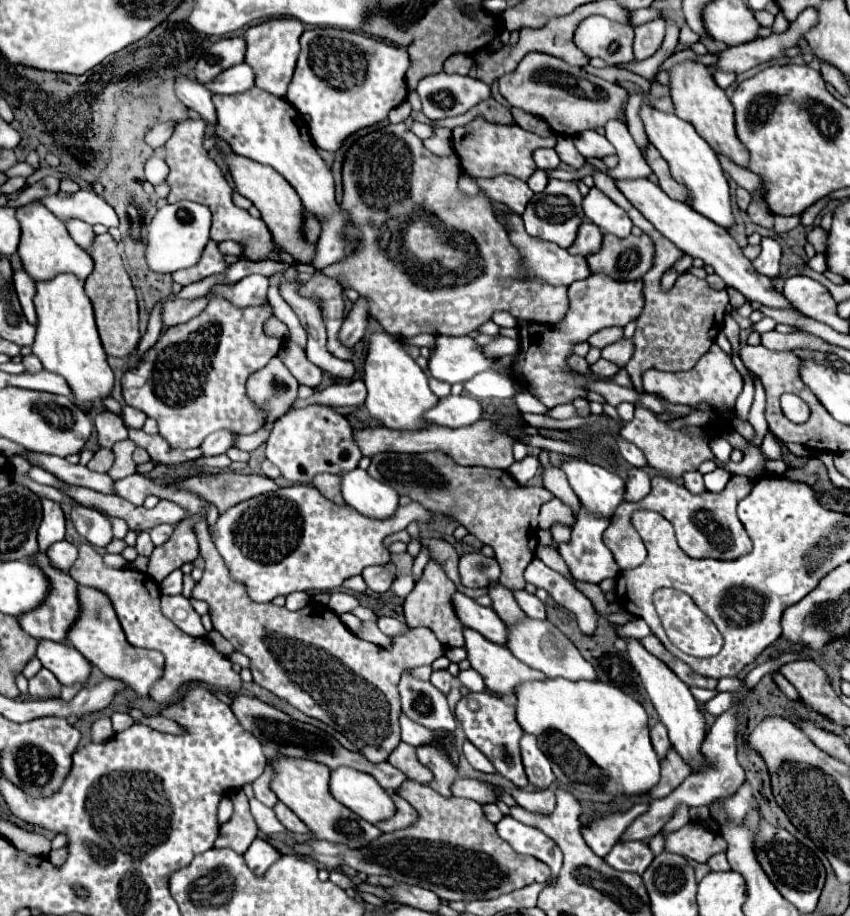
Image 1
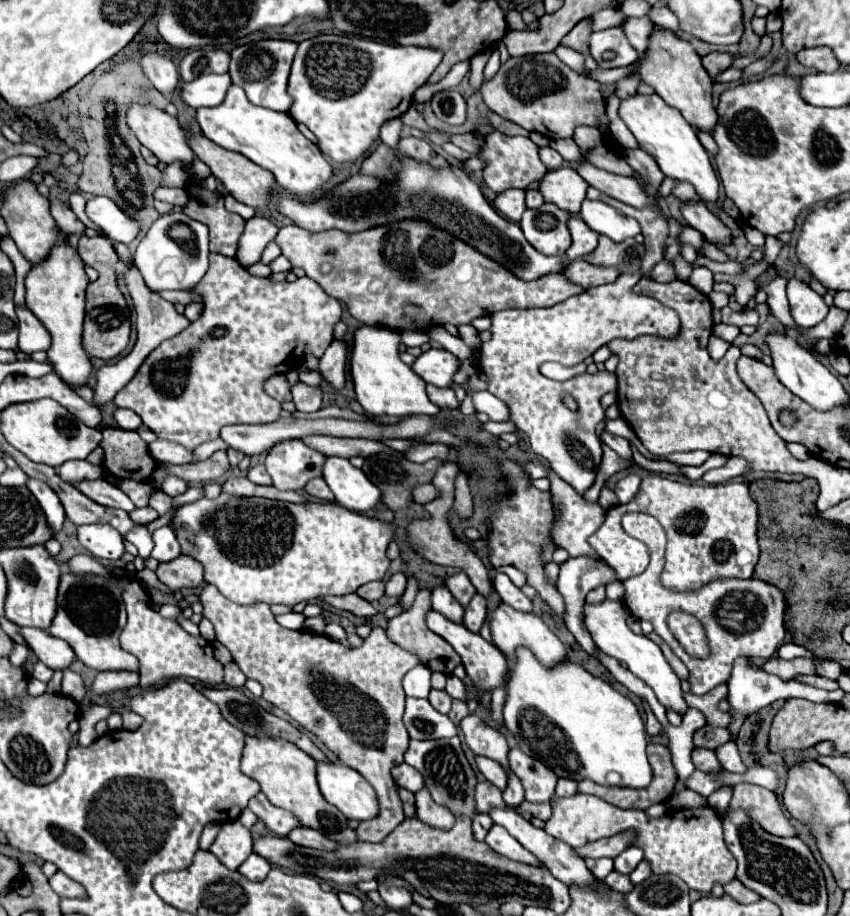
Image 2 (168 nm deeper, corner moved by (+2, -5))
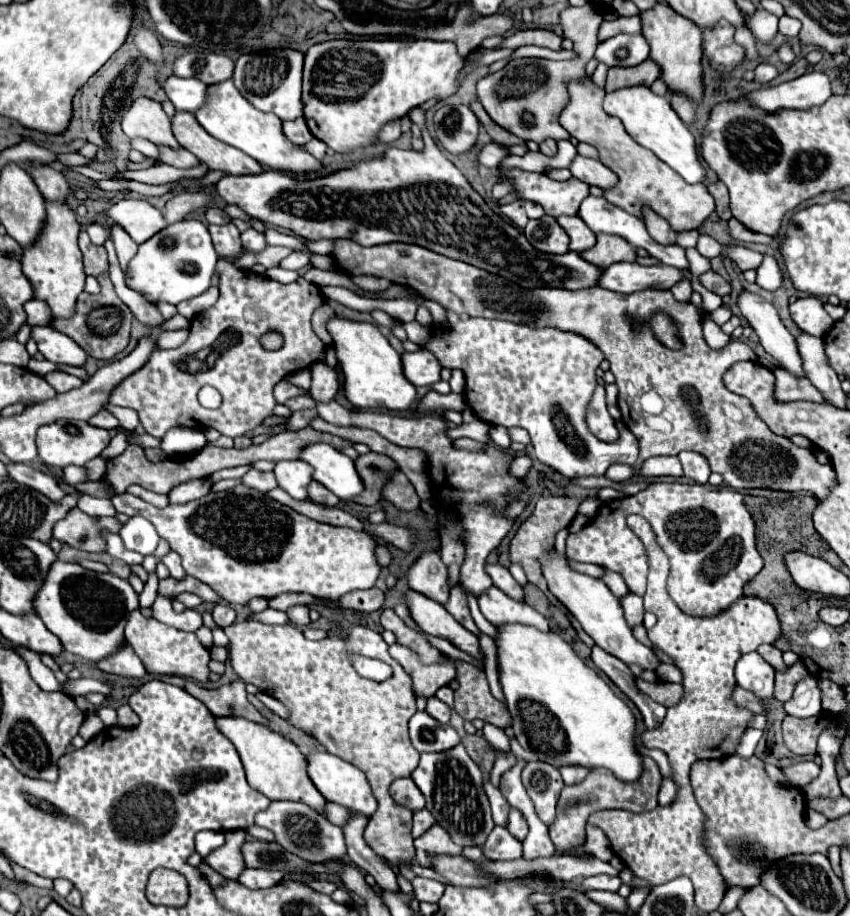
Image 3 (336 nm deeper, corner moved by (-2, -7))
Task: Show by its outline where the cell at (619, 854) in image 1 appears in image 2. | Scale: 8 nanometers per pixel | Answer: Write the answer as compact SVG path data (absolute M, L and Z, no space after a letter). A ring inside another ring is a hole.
M610 872L610 874L606 876L604 882L606 882L612 890L618 890L620 894L628 894L628 892L632 890L632 882L630 882L630 878L624 876L624 874L618 874L618 872Z

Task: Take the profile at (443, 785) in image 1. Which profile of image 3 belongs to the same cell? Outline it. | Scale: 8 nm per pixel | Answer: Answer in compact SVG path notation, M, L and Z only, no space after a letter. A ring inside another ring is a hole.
M434 824L420 838L416 838L414 846L416 846L416 860L420 866L430 866L430 860L426 856L428 852L434 852L434 854L462 852L462 848L458 848L458 844L454 844L454 840L450 840L450 836L446 834L446 830L440 824Z

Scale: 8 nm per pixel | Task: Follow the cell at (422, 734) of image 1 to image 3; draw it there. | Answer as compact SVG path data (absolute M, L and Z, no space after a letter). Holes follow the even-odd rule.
M462 744L446 750L446 752L424 752L416 770L412 772L412 780L420 788L426 798L426 808L432 812L438 824L452 836L452 840L460 846L478 844L482 846L488 834L494 828L490 816L490 804L486 800L486 792L482 788L482 770L468 756Z

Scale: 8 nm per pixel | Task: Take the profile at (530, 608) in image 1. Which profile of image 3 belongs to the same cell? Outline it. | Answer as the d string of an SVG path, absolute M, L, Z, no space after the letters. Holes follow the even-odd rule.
M488 564L488 566L486 566L486 572L488 572L488 576L492 578L494 586L500 588L506 596L510 596L510 598L514 598L514 600L518 600L518 602L524 600L524 590L522 590L522 586L512 578L512 574L508 572L508 568L504 568L504 566L500 566L500 564Z

